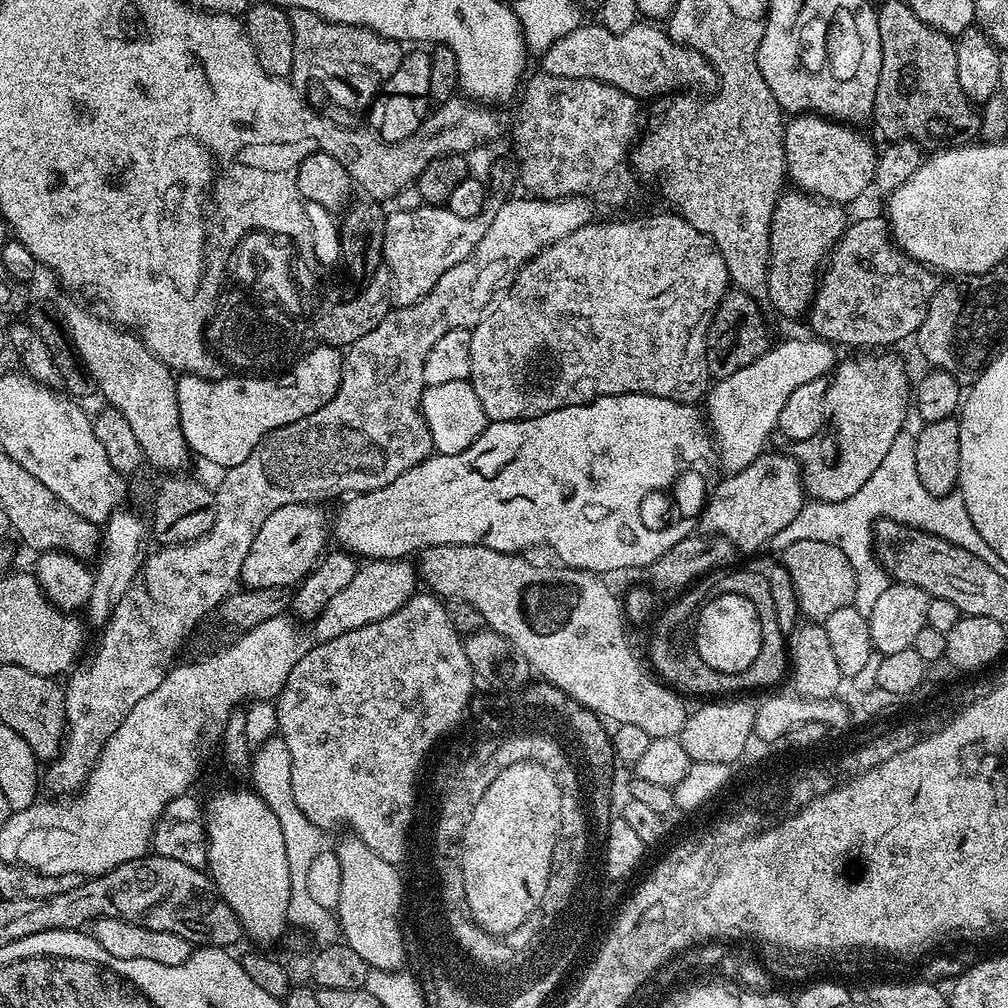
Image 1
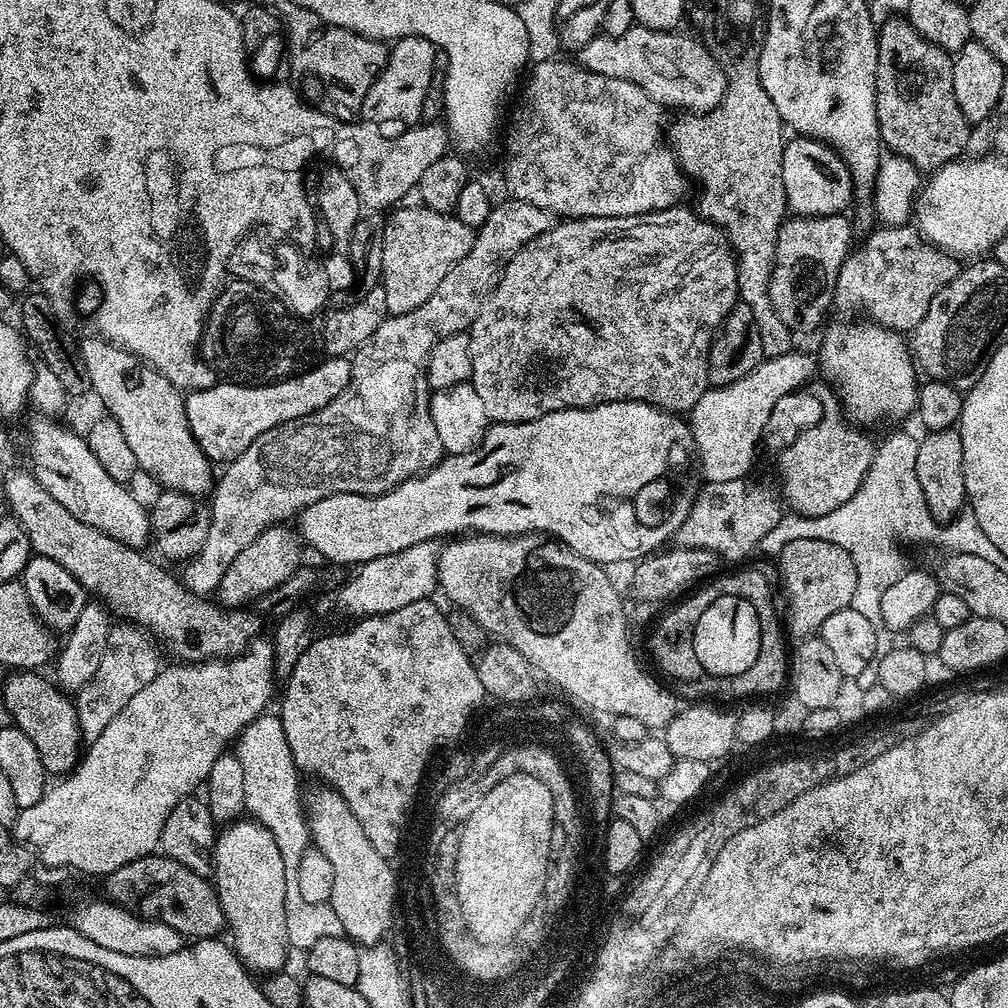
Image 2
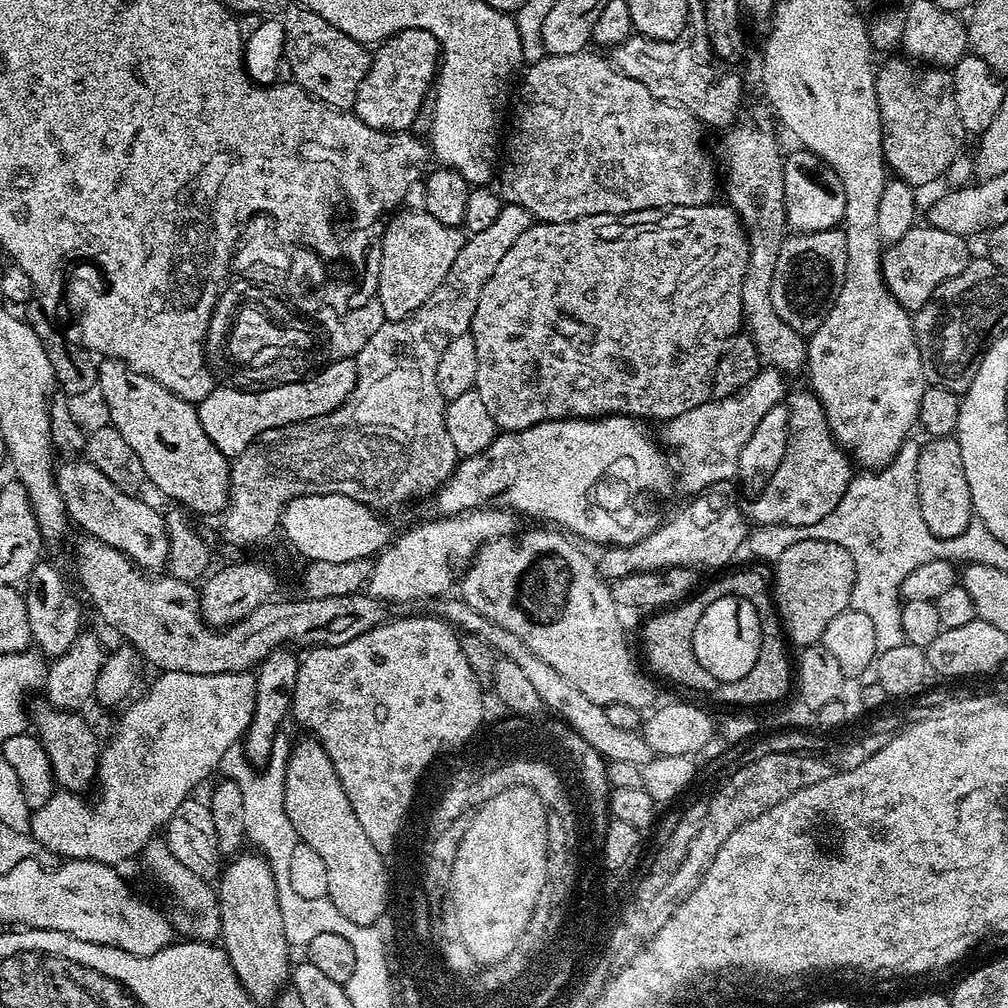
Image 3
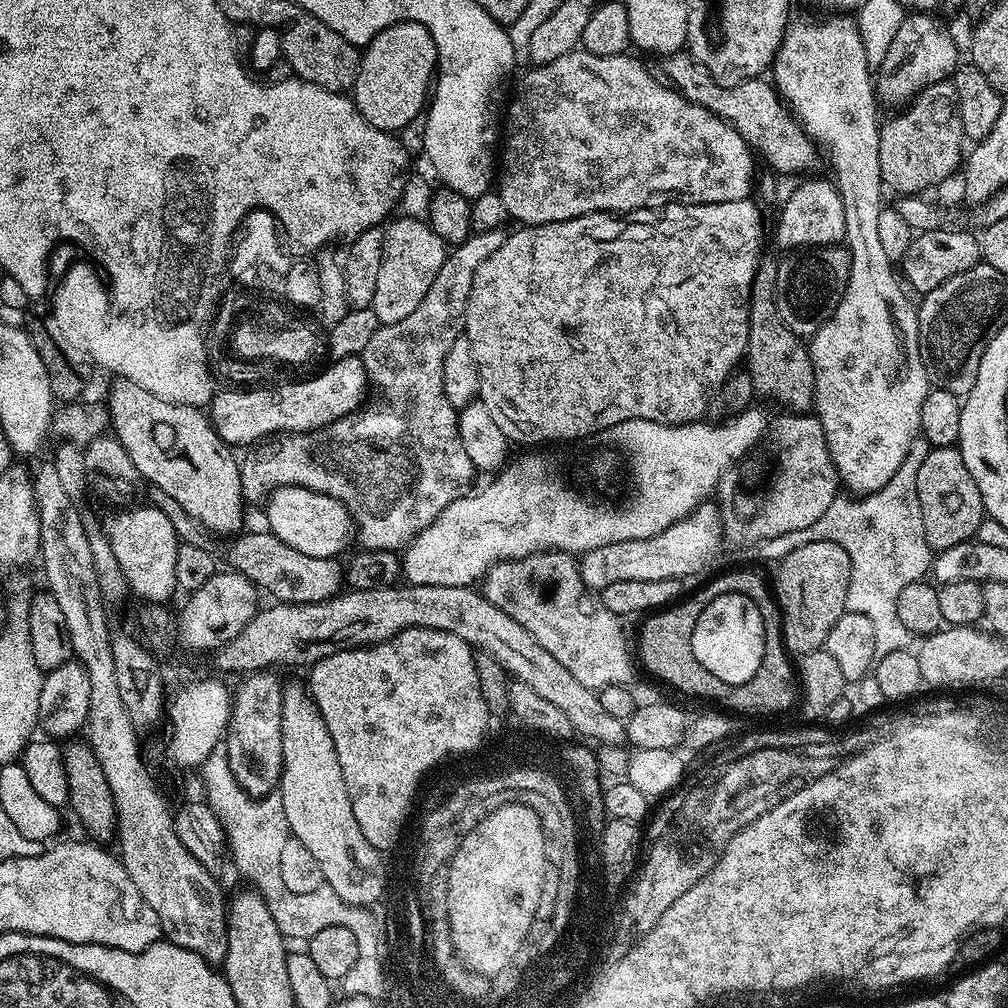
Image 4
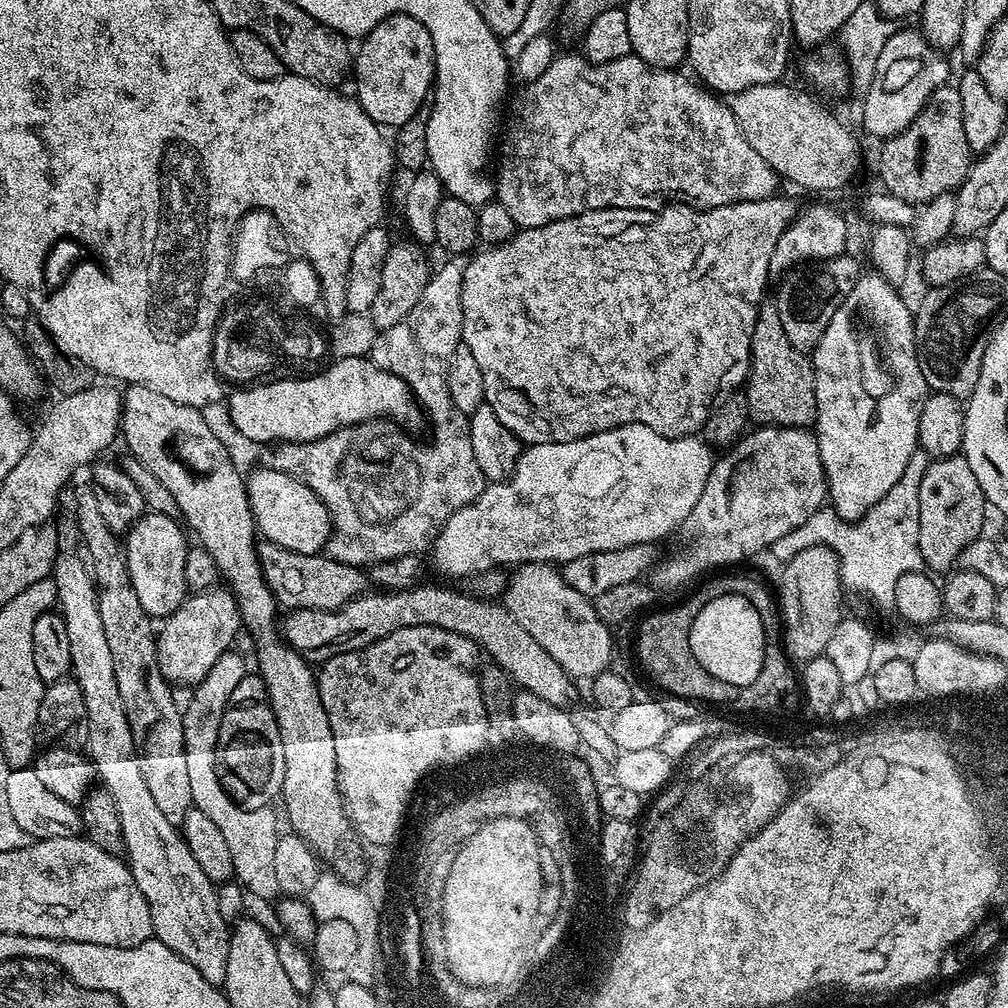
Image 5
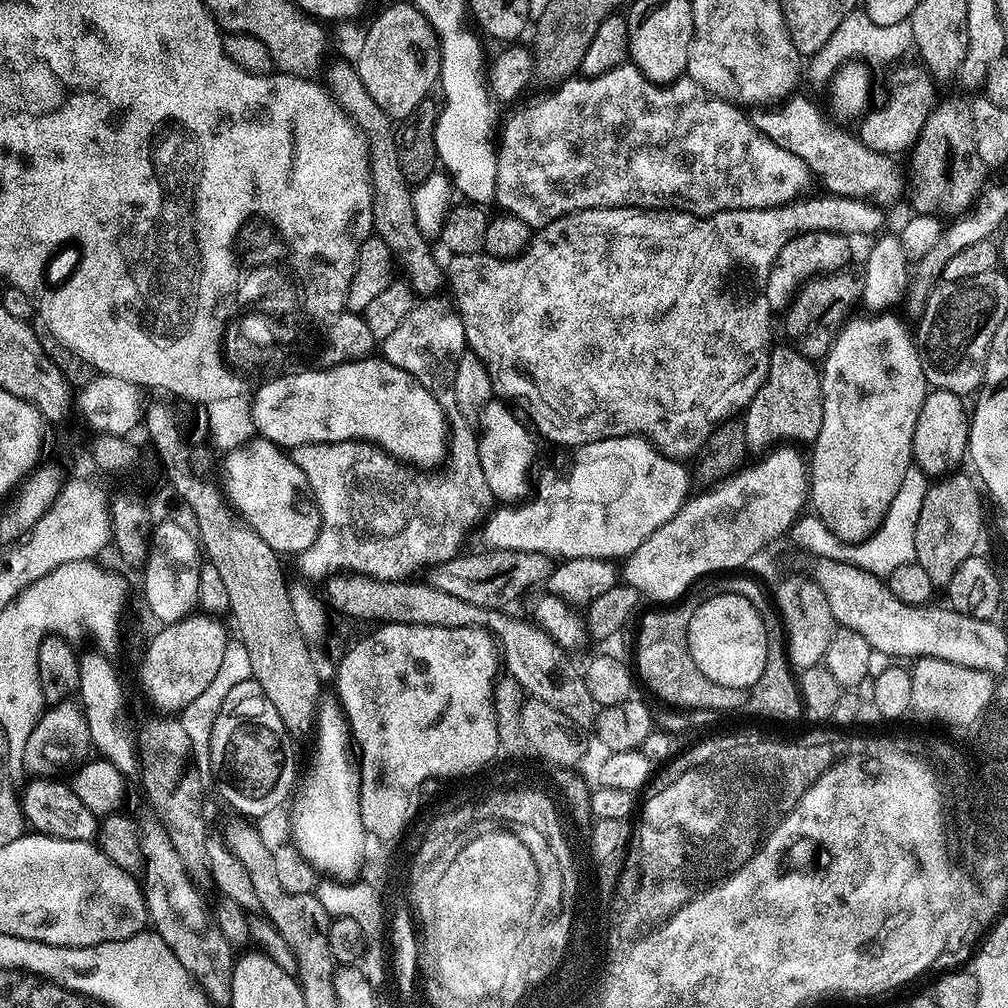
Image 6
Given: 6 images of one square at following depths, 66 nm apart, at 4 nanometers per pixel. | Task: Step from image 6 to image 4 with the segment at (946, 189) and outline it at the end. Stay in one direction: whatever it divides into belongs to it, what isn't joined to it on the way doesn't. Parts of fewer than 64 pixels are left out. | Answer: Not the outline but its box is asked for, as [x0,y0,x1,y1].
[878,80,966,194]

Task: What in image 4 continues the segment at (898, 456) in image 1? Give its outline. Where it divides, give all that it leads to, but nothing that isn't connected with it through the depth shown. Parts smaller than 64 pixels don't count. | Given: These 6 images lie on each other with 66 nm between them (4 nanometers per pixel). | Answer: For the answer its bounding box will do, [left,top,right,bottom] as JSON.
[758,438,934,657]

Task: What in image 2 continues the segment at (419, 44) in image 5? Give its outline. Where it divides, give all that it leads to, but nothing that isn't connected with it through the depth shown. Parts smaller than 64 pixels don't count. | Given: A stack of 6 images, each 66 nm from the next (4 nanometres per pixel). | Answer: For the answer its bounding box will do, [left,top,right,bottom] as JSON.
[363,36,438,126]

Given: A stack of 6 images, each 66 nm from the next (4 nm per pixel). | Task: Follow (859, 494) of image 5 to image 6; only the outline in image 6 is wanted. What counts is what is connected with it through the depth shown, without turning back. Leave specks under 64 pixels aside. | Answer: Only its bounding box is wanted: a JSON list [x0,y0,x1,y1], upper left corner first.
[810,310,930,542]

